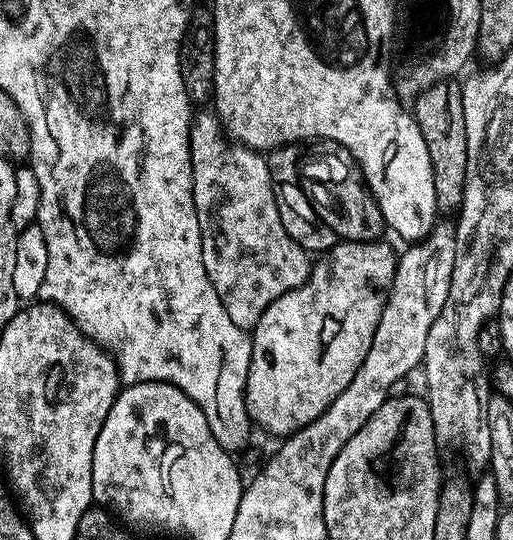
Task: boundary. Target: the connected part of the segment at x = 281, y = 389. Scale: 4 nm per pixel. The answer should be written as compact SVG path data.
M382 239L370 242L343 240L319 260L322 261L319 265L317 262L311 268L310 277L304 284L296 287L292 291L288 291L284 295L280 295L266 308L264 315L260 315L260 319L253 327L250 339L252 355L250 356L250 366L248 367L248 379L246 380L246 410L248 411L251 422L257 428L259 425L264 432L271 433L272 436L278 437L277 439L285 439L290 434L300 431L308 423L320 419L320 415L324 415L324 411L328 411L328 407L332 407L332 403L336 403L340 391L344 391L344 387L348 387L348 383L352 383L352 375L356 375L360 363L364 363L364 355L368 355L368 347L372 347L374 332L380 323L380 315L384 311L386 300L388 299L390 288L396 275L396 267L398 266L396 249L394 253L393 247L385 245L384 241Z

